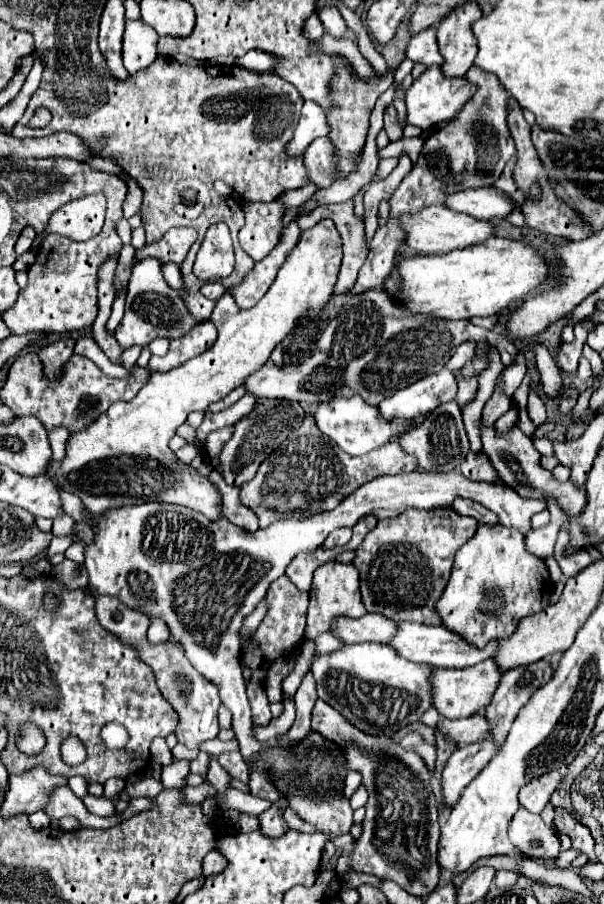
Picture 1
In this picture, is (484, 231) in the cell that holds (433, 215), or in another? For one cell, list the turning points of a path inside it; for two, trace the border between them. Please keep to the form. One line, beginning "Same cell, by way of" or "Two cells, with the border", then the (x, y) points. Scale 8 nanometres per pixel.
Same cell, by way of (457, 226)

